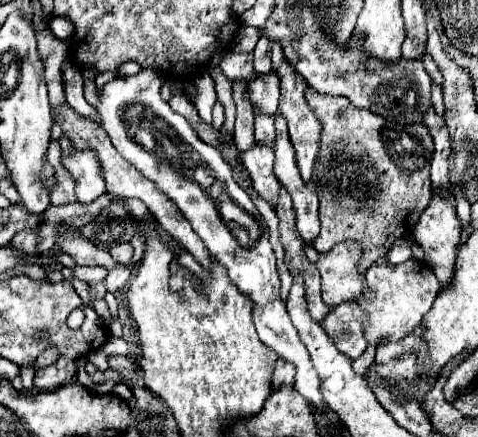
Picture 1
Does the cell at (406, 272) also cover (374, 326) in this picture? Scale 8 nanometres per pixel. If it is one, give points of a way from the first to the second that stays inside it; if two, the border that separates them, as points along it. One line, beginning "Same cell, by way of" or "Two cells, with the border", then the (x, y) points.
Same cell, by way of (401, 302)

